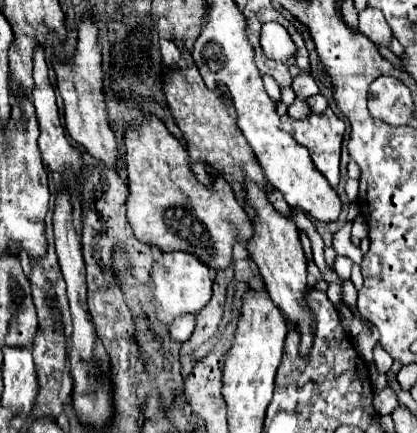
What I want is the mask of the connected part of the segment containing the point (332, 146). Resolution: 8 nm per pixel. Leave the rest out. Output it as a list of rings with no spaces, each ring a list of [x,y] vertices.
[[[327,109],[323,115],[311,113],[305,121],[295,121],[289,115],[281,117],[283,129],[311,153],[315,167],[327,177],[331,187],[339,183],[339,155],[345,133],[345,123]]]

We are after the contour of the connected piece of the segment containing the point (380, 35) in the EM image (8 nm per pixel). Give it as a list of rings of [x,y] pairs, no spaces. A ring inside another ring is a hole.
[[[367,7],[359,13],[359,33],[367,35],[373,43],[385,45],[385,47],[389,47],[391,39],[393,39],[393,31],[387,25],[383,13],[375,11],[371,7]]]

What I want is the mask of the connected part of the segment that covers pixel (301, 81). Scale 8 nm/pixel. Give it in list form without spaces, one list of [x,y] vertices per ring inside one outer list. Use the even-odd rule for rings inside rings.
[[[298,75],[293,79],[292,89],[296,96],[302,100],[319,93],[319,87],[311,75]]]

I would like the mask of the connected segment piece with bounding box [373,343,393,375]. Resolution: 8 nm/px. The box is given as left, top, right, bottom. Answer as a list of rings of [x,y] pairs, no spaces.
[[[379,343],[375,345],[375,351],[373,351],[373,353],[375,353],[375,363],[377,363],[379,373],[383,373],[383,375],[385,375],[385,373],[391,369],[393,359],[391,359],[391,357],[389,357],[389,355],[387,355],[387,353],[385,353],[381,347],[379,347]]]

